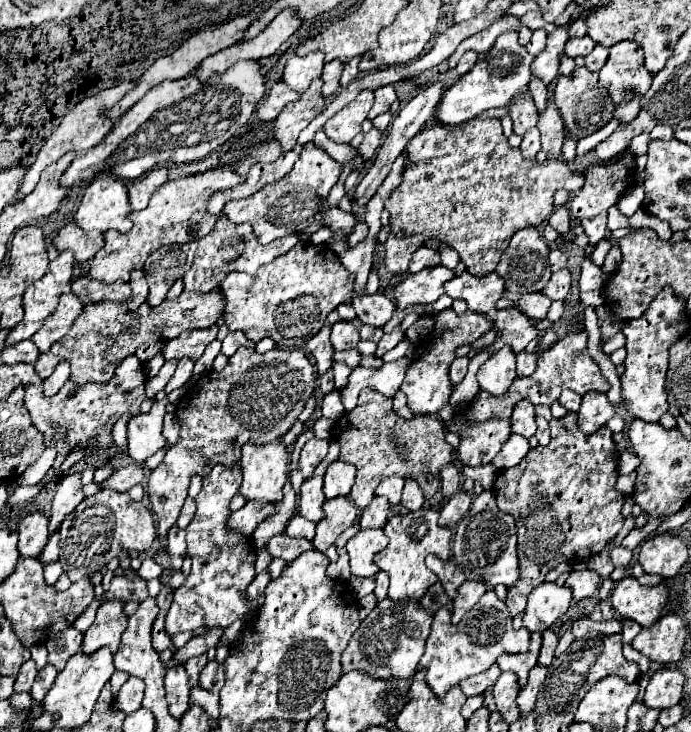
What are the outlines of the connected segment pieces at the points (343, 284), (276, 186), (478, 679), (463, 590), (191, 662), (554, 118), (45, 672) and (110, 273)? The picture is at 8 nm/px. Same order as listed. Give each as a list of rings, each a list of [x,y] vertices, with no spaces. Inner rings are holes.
[[[299,243],[255,275],[233,271],[221,281],[225,295],[225,325],[243,331],[247,339],[271,337],[277,349],[299,349],[323,327],[327,315],[341,303],[351,301],[355,275],[351,275],[329,245]]]
[[[307,143],[301,157],[297,159],[291,173],[287,173],[283,179],[265,185],[261,191],[247,199],[229,201],[223,209],[223,213],[231,219],[231,223],[251,223],[255,225],[255,235],[259,243],[267,245],[277,237],[283,237],[287,233],[295,233],[299,225],[313,219],[327,201],[329,189],[337,183],[341,175],[343,165],[331,159],[325,149],[315,147],[313,143]]]
[[[491,665],[487,671],[479,673],[479,675],[473,675],[473,677],[467,677],[461,681],[461,689],[467,697],[471,695],[481,695],[489,685],[493,685],[501,675],[501,669],[499,665]]]
[[[465,581],[459,587],[459,595],[453,599],[453,623],[459,623],[461,617],[483,597],[489,587],[481,581]]]
[[[199,655],[199,657],[191,657],[185,661],[185,669],[187,669],[187,675],[189,675],[189,683],[191,687],[195,687],[199,683],[199,673],[201,669],[207,665],[207,655]]]
[[[551,99],[547,101],[547,109],[539,115],[537,127],[541,131],[543,151],[549,157],[559,157],[563,141],[565,141],[565,127],[563,127],[563,119],[559,115],[559,109],[555,107],[555,103]]]
[[[47,665],[47,667],[43,667],[43,669],[37,673],[37,679],[35,679],[33,687],[31,687],[31,697],[33,697],[37,703],[43,703],[43,699],[45,699],[47,691],[51,689],[55,677],[57,677],[57,669],[55,669],[53,665]]]
[[[205,161],[203,173],[199,173],[199,175],[169,179],[165,185],[161,185],[153,193],[149,205],[143,211],[133,211],[129,215],[133,221],[133,229],[129,233],[125,233],[125,235],[119,231],[105,233],[105,247],[89,261],[89,267],[91,267],[89,277],[105,281],[105,283],[115,283],[119,279],[129,281],[131,271],[143,269],[147,257],[153,251],[157,251],[161,245],[187,243],[187,241],[197,241],[197,239],[205,237],[215,227],[217,219],[221,217],[221,215],[207,213],[207,201],[213,193],[223,189],[219,185],[223,185],[225,179],[229,179],[233,185],[239,183],[237,173],[233,173],[223,163],[213,163],[213,161]],[[225,175],[229,175],[229,177],[225,177]]]

